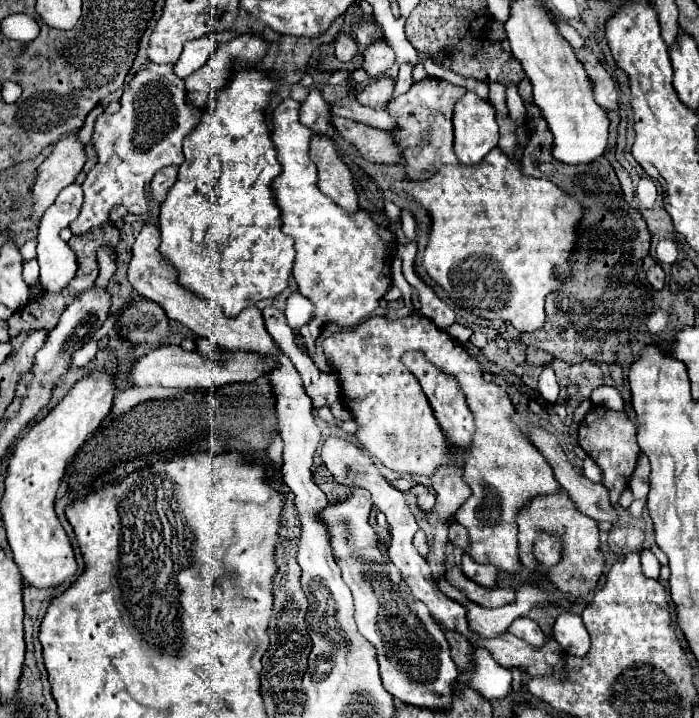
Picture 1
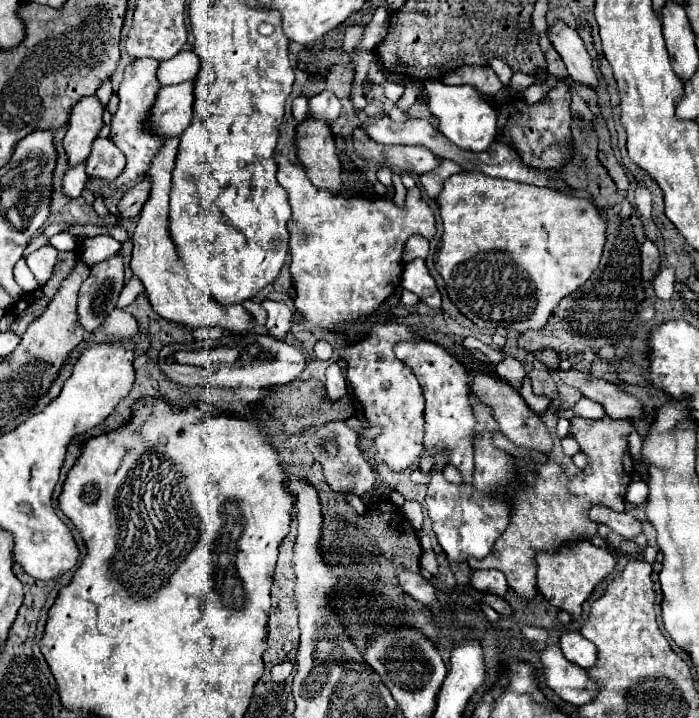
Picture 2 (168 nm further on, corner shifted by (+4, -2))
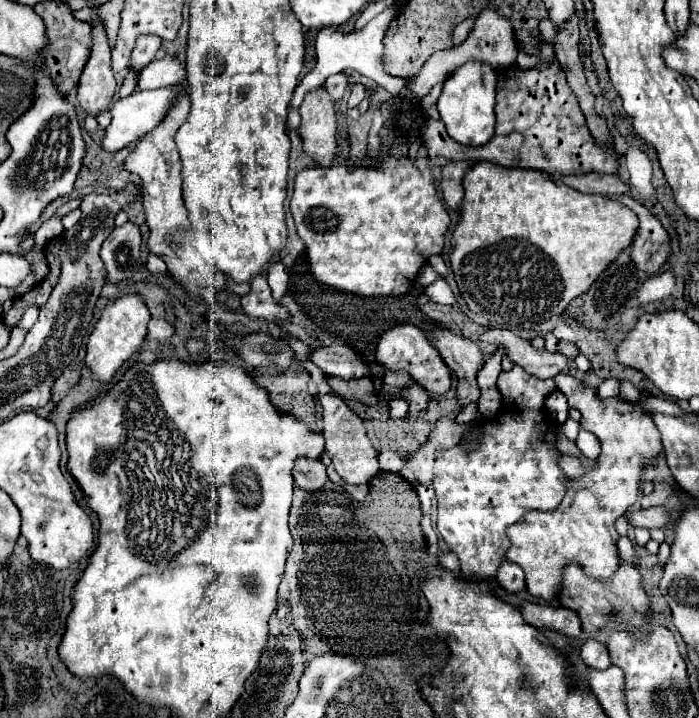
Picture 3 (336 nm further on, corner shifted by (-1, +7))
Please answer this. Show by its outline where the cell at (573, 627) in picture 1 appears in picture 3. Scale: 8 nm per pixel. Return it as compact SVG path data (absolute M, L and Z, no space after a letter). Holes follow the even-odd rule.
M587 641L583 647L581 647L581 659L585 661L587 667L591 669L607 669L611 665L611 659L609 659L609 653L605 649L605 645L597 643L597 641Z

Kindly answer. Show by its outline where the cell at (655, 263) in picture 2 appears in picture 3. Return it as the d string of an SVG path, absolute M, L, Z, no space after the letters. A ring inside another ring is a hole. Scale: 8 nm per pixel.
M630 196L613 197L633 209L635 215L639 217L639 233L633 241L631 247L631 261L639 271L645 271L649 275L659 273L659 269L667 263L671 255L671 245L669 245L669 233L663 229L661 221L641 203L635 203Z

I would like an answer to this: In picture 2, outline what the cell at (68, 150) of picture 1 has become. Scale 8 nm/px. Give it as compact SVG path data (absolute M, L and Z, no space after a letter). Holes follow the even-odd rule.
M88 96L72 110L68 132L62 146L68 154L68 170L86 162L92 152L92 142L102 128L102 106L96 96Z

